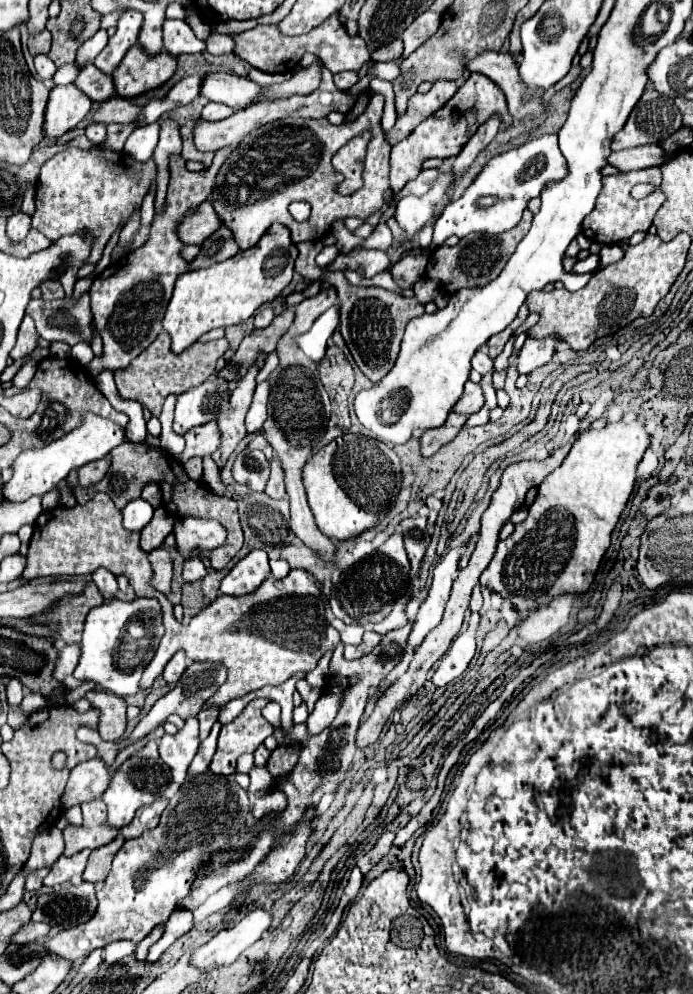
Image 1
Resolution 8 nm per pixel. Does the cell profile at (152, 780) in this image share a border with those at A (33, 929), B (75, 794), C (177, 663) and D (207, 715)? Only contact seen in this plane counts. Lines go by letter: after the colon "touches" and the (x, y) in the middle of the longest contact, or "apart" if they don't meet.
A: apart
B: touches (108, 786)
C: apart
D: apart

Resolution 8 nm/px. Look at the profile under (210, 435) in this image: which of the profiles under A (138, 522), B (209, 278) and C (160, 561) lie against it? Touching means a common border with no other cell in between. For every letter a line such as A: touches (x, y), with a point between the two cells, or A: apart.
A: apart
B: apart
C: apart

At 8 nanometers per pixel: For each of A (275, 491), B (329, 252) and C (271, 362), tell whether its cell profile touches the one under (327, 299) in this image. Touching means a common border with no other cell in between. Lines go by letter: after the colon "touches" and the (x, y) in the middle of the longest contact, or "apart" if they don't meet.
A: touches (283, 475)
B: apart
C: touches (276, 366)

